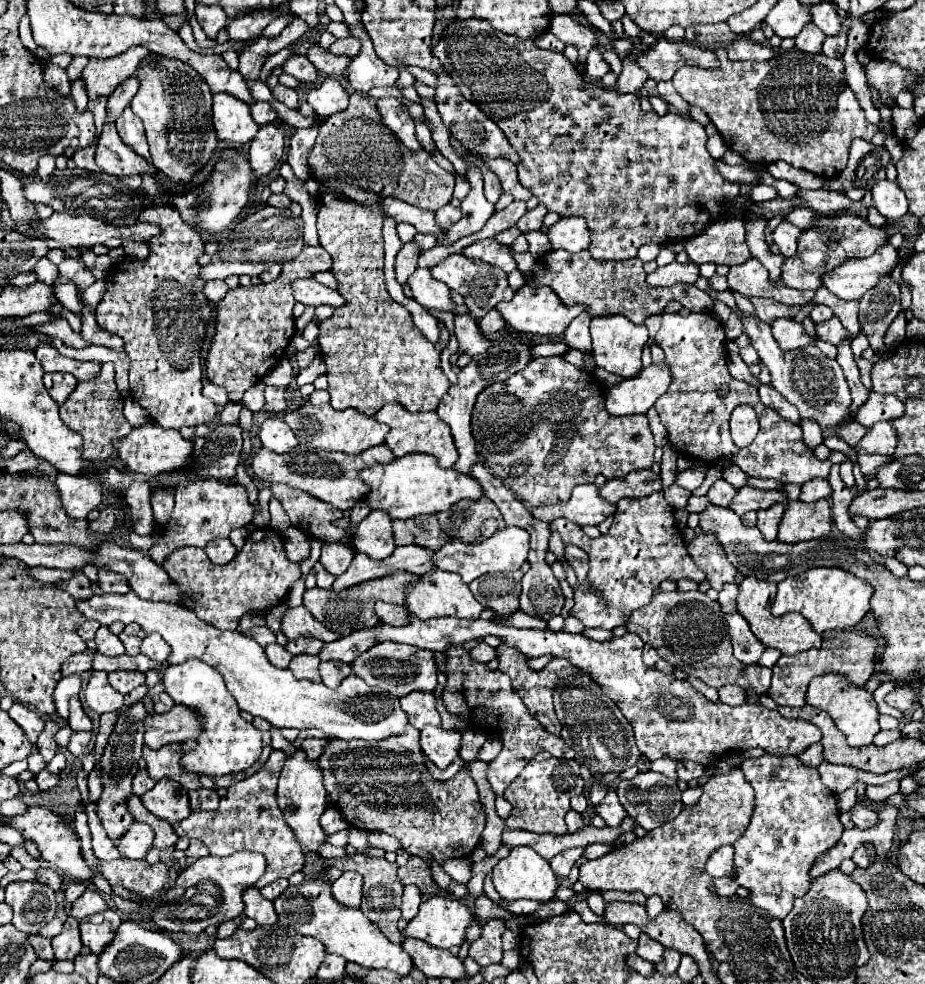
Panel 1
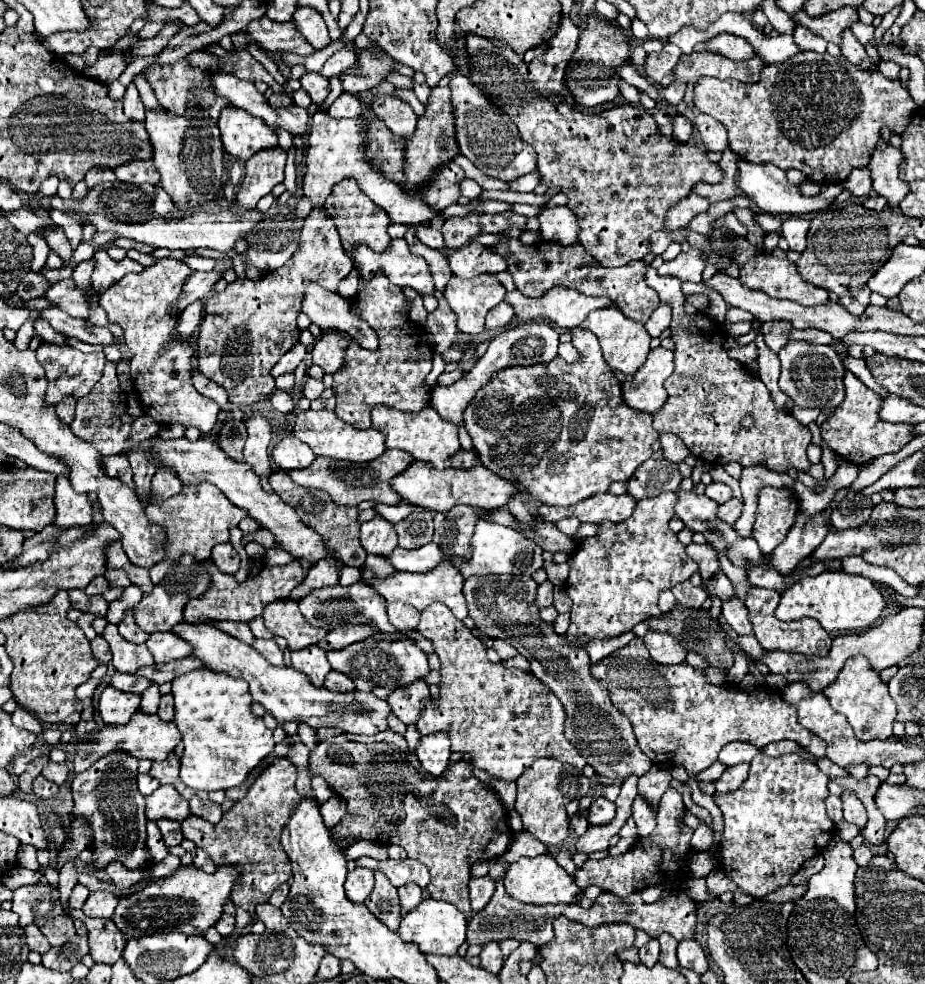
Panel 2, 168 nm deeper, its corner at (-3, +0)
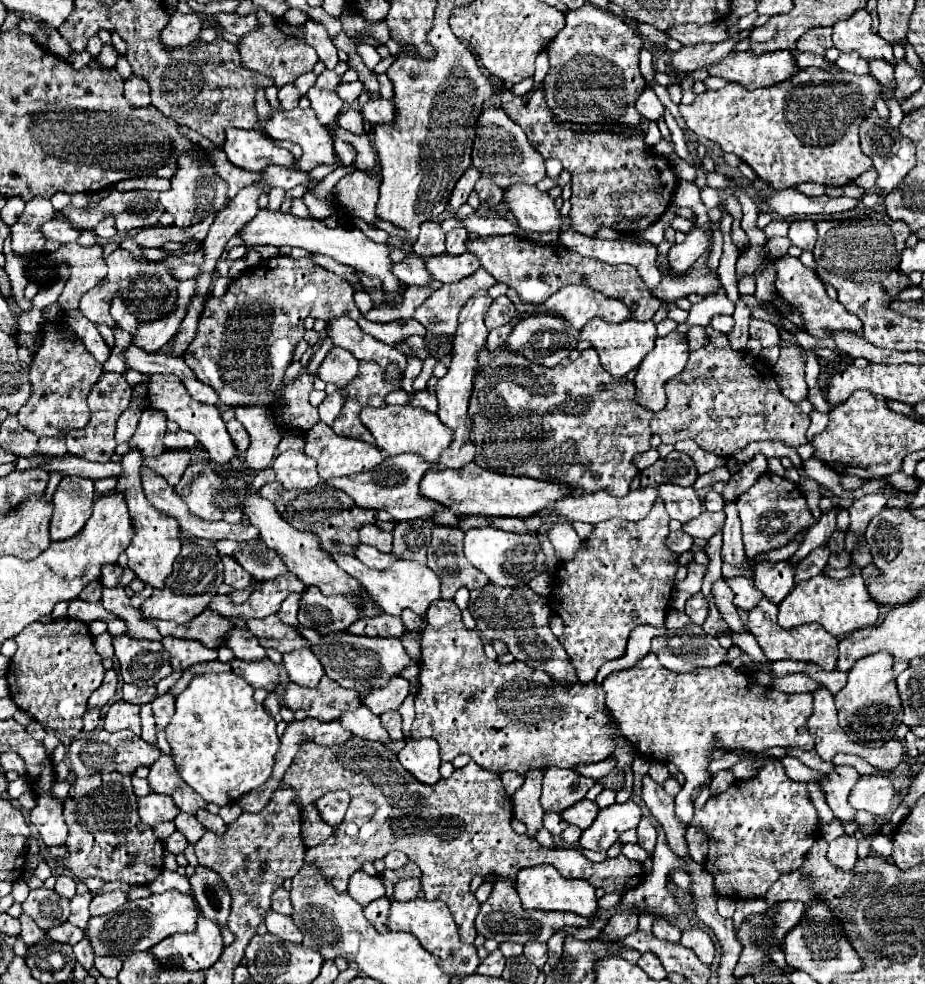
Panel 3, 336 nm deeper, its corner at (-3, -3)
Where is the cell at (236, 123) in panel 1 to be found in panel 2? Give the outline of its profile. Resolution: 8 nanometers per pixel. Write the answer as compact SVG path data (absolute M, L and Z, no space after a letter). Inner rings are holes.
M238 107L222 109L218 117L218 127L226 153L238 157L240 161L246 161L260 149L278 145L278 137L262 119Z

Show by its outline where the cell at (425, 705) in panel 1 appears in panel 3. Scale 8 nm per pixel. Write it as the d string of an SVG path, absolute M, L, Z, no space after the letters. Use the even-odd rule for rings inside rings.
M392 678L384 688L368 688L362 690L362 704L366 704L374 714L382 714L388 710L398 710L404 698L410 692L410 682L404 678Z

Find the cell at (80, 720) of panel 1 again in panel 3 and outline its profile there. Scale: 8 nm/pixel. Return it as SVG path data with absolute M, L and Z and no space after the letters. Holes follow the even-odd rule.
M112 668L106 672L102 686L90 696L88 708L102 708L104 704L108 704L112 700L112 696L116 694L116 686L118 686L118 676L116 676L116 670Z

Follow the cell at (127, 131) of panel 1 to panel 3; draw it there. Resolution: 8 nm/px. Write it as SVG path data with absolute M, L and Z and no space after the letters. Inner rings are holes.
M132 74L124 80L124 96L134 106L150 106L150 88L142 76Z

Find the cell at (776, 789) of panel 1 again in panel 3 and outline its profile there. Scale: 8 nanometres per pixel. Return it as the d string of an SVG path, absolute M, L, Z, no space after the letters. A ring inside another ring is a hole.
M778 760L766 764L756 778L752 780L736 780L726 792L710 796L702 810L694 812L690 826L696 826L706 832L708 836L708 856L706 856L706 870L714 878L716 896L722 898L762 898L766 890L778 880L780 874L788 874L798 870L804 864L806 852L814 844L818 836L818 816L816 808L812 806L806 784L792 782Z

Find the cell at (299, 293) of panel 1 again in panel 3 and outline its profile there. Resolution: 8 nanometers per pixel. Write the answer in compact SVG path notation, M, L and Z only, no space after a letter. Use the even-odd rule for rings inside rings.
M338 318L330 322L330 336L336 346L346 348L360 362L376 362L384 372L390 364L396 364L400 370L400 380L408 366L408 356L394 346L388 346L374 336L368 336L352 318Z

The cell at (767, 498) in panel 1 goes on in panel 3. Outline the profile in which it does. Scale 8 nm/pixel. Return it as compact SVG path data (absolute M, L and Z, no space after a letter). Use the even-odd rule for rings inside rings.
M702 512L698 518L682 524L682 532L692 538L712 538L724 526L724 512Z

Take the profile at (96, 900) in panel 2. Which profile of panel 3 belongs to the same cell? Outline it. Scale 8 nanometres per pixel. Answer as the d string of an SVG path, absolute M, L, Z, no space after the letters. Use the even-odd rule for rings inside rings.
M112 890L112 892L106 892L106 894L98 894L98 896L94 896L94 900L90 904L90 914L92 916L110 914L118 906L122 906L126 900L128 900L128 896L122 890Z

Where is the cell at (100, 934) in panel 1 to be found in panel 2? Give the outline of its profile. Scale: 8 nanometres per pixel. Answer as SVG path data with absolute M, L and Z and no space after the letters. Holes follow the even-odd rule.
M84 917L84 925L88 929L88 943L90 943L92 959L96 963L114 965L120 959L120 953L126 945L116 923L112 919L88 919L88 917Z

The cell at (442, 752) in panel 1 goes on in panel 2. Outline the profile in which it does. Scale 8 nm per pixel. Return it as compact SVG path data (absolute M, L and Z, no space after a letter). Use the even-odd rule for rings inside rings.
M432 733L422 735L420 743L416 745L416 755L422 763L422 767L432 775L442 775L448 767L452 749L450 749L450 737L446 733Z

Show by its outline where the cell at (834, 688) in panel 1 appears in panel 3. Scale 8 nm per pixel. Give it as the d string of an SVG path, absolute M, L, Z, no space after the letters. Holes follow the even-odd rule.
M890 652L862 656L848 672L848 684L834 696L838 708L838 724L858 744L872 748L882 746L894 738L896 728L902 724L902 706L892 666L894 656Z

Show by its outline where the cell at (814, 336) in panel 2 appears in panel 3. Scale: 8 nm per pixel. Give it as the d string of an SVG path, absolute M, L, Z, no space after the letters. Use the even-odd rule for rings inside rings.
M782 342L782 352L780 352L780 360L776 362L776 366L772 368L778 380L778 386L782 390L782 394L798 404L802 400L806 400L808 396L808 386L804 380L804 358L800 348L792 346L790 342Z

